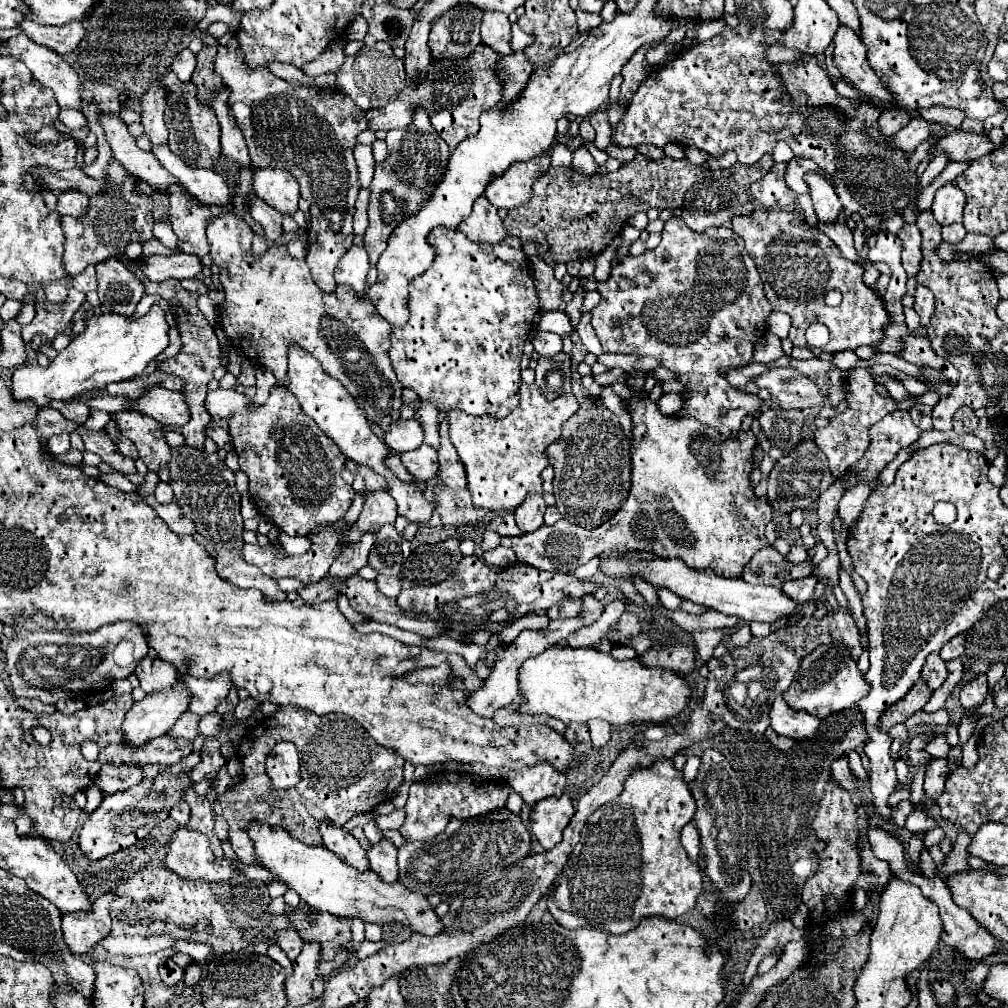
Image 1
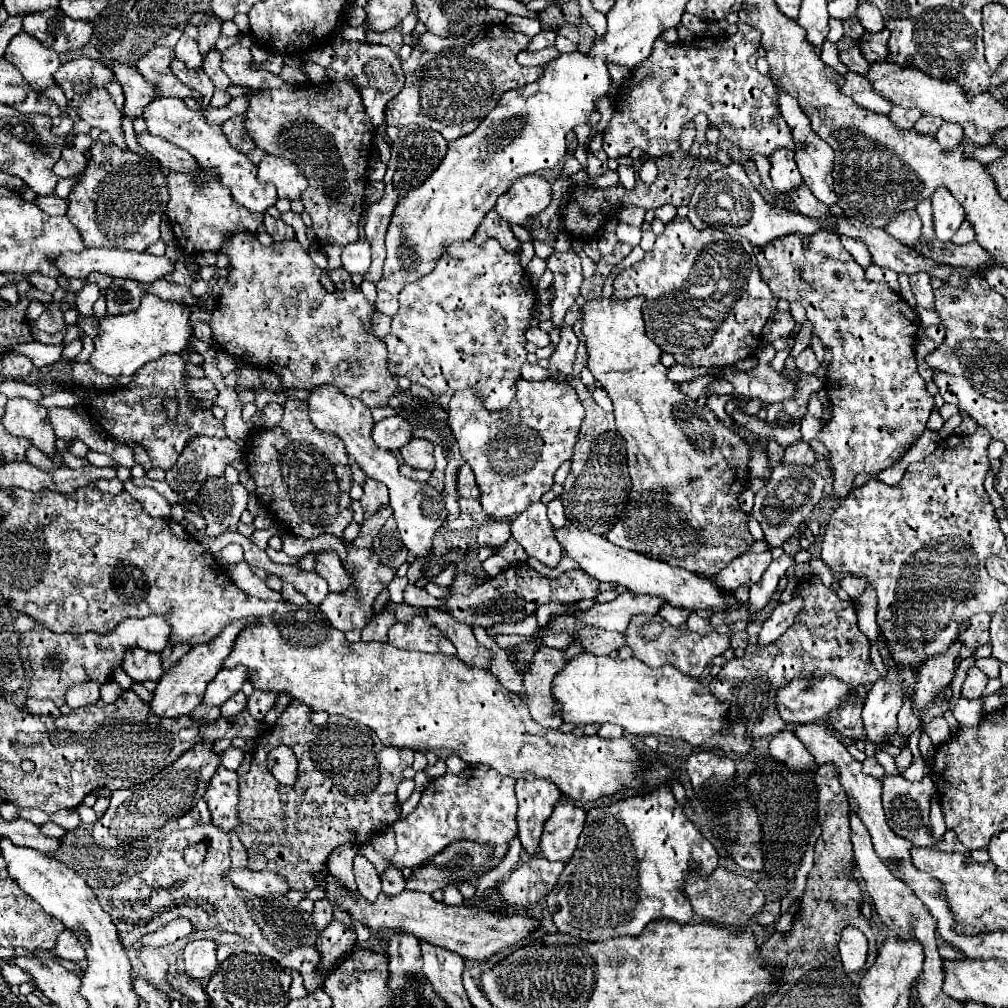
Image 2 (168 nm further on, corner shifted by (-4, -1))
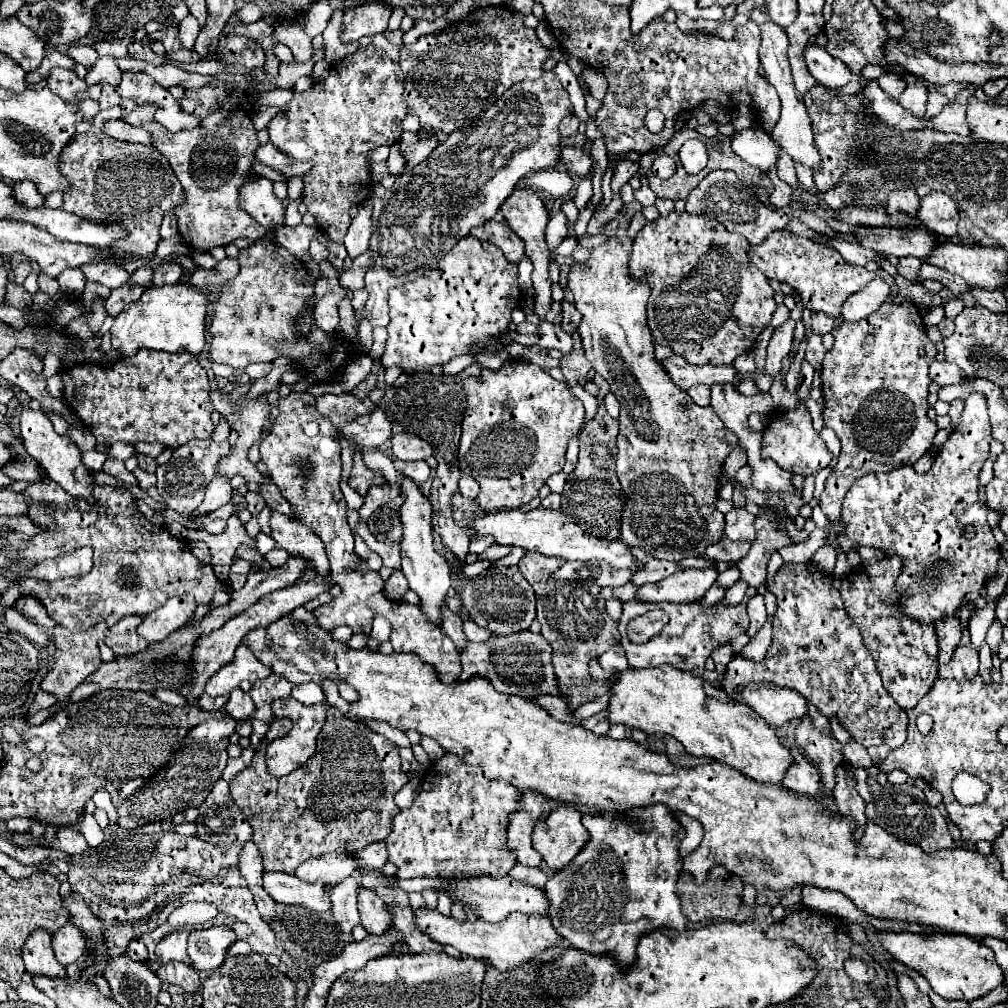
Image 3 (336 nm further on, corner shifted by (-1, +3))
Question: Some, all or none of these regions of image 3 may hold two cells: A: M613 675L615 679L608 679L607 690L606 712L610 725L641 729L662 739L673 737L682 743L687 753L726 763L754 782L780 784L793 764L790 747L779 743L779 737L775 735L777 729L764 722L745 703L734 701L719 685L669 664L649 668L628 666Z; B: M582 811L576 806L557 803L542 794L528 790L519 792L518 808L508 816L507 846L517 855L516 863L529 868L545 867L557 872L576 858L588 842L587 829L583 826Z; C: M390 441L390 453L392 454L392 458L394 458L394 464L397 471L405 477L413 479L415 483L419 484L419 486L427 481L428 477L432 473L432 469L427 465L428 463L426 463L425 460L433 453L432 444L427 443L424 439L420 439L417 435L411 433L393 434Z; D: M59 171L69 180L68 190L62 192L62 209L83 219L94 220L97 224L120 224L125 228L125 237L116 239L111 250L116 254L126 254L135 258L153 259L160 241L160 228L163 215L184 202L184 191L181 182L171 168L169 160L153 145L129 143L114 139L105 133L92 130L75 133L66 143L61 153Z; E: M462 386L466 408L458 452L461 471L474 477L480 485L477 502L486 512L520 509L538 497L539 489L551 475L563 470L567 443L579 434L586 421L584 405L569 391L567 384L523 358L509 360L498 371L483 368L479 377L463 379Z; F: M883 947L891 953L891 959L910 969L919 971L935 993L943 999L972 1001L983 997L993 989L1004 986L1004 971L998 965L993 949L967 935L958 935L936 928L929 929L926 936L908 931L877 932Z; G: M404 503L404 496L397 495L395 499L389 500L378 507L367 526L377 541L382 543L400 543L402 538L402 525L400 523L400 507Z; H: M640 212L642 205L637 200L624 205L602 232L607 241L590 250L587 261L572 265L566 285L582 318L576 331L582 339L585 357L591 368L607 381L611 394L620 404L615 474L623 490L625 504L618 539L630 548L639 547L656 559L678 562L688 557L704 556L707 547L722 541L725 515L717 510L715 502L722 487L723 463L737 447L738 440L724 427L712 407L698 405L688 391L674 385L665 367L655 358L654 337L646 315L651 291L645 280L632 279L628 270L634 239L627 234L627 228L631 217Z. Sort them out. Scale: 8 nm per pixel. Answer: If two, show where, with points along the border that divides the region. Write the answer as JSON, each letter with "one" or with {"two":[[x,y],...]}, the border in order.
{"A":"one","B":{"two":[[553,804],[551,810],[535,824],[531,833],[531,844],[541,855],[543,864]]},"C":{"two":[[394,458],[409,460],[424,460]]},"D":"one","E":"one","F":"one","G":"one","H":"one"}

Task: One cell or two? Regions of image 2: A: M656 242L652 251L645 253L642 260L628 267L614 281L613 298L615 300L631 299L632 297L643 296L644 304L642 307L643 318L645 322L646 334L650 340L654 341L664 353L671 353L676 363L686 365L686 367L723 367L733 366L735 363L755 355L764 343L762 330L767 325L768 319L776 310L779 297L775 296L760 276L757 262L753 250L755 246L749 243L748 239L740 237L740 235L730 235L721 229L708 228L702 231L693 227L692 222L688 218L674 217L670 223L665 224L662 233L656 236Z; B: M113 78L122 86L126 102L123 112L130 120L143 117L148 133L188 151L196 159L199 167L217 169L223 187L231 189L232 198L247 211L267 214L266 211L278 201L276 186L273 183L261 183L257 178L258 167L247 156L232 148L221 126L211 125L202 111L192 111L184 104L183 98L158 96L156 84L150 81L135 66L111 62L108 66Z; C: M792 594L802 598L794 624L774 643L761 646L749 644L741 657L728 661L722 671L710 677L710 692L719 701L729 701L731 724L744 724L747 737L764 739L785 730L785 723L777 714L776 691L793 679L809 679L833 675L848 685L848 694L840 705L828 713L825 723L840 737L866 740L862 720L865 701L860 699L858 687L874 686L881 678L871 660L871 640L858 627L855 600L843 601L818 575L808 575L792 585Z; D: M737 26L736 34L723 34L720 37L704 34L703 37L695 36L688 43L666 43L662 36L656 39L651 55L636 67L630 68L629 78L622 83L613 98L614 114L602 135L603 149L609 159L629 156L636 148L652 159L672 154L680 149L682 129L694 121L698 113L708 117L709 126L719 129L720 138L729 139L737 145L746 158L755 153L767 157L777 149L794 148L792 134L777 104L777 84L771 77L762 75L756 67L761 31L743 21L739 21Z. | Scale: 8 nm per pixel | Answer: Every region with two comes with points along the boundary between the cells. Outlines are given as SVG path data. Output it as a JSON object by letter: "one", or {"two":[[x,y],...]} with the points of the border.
{"A":"one","B":{"two":[[157,97],[151,99],[143,107],[140,112],[141,116]]},"C":"one","D":"one"}

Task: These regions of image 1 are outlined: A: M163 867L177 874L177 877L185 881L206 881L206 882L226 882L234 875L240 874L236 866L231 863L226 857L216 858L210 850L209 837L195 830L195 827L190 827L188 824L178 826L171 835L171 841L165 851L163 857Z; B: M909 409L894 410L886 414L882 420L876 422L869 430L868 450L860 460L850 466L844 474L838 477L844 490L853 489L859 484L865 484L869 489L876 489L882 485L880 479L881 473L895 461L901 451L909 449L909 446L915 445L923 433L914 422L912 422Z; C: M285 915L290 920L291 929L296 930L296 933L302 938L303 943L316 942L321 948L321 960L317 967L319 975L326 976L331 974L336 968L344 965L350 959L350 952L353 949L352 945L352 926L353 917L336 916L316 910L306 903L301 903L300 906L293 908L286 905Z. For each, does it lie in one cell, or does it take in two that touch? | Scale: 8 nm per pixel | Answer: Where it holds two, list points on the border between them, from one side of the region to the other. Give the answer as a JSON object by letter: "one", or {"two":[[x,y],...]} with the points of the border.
{"A":"one","B":"one","C":"one"}

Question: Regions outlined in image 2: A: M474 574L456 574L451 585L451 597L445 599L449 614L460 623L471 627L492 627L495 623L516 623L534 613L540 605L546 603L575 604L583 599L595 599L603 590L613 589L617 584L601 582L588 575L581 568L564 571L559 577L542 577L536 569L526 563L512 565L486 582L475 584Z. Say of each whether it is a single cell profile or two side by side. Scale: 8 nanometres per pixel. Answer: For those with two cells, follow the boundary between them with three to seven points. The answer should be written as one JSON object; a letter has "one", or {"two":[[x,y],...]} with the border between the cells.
{"A":"one"}

